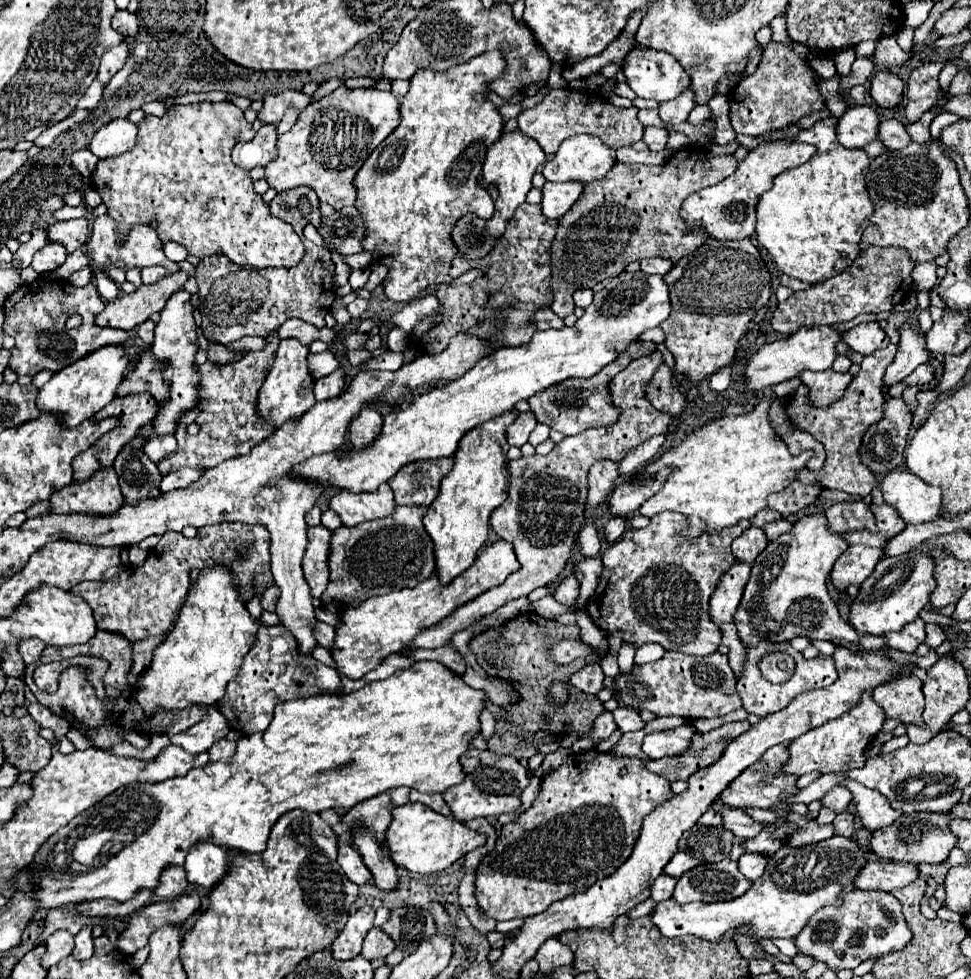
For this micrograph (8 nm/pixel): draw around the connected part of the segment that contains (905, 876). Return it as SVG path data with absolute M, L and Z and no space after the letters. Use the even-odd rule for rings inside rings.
M871 860L855 878L855 886L861 890L893 892L893 890L909 886L917 878L919 878L919 868L915 864Z

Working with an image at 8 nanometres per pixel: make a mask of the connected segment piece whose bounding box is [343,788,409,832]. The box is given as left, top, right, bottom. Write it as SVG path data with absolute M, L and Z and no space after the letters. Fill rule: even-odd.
M391 788L389 792L383 792L373 800L355 804L343 816L343 824L351 824L353 820L359 820L371 832L385 832L391 824L391 810L407 802L409 802L409 788Z

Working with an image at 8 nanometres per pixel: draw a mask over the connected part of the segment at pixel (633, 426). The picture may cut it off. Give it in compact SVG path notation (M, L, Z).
M655 350L649 356L633 360L623 372L619 372L611 382L611 398L623 408L623 418L609 428L591 428L587 432L567 436L563 442L555 446L555 450L547 456L537 454L521 456L519 460L509 462L509 496L507 500L493 510L491 526L493 532L515 546L517 560L521 570L509 576L501 586L483 592L475 600L457 608L453 616L445 618L429 632L421 632L415 636L411 648L439 648L445 646L457 630L467 628L477 618L495 612L505 606L509 600L531 594L539 586L547 586L559 578L563 568L571 562L573 550L577 544L577 534L585 522L585 500L587 500L587 472L595 462L613 460L619 464L627 452L635 446L643 444L647 438L655 434L665 434L671 422L669 414L663 414L653 408L647 396L647 386L653 380L653 374L663 362L663 354Z

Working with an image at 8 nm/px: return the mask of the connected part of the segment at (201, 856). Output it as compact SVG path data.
M195 844L185 860L187 882L203 888L215 886L227 870L227 854L217 844Z

